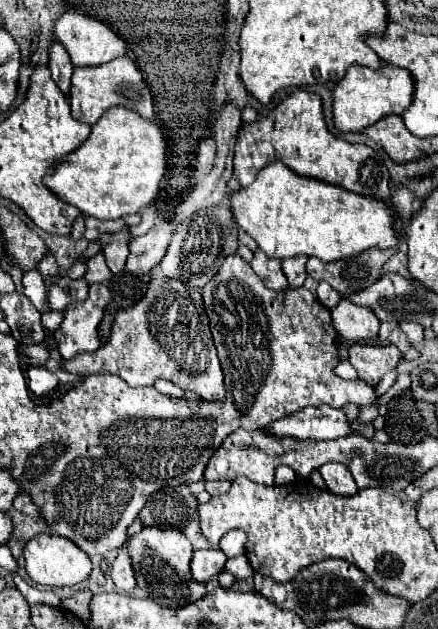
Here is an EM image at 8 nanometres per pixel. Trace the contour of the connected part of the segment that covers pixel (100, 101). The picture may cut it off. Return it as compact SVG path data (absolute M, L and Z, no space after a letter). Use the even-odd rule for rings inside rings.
M123 56L119 60L111 60L99 68L75 68L75 76L71 78L71 114L79 122L95 124L101 114L113 106L125 106L129 110L135 110L147 120L153 120L153 98L147 90L147 84L143 82L141 72L135 68L135 64Z

